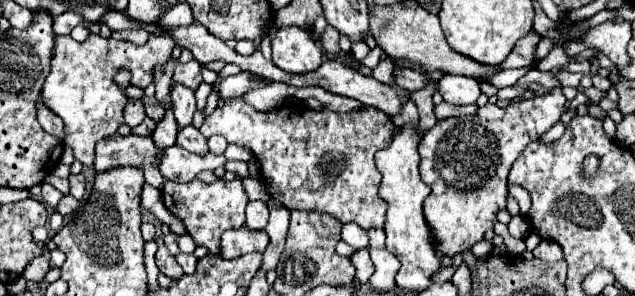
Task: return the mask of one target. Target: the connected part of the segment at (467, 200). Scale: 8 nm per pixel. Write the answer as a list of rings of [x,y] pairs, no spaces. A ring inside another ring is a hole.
[[[557,87],[549,95],[511,103],[507,107],[487,103],[485,107],[479,107],[475,115],[441,119],[433,129],[425,133],[425,137],[419,143],[421,177],[431,187],[431,195],[423,203],[423,213],[427,227],[433,233],[433,245],[437,249],[437,255],[453,257],[457,253],[463,253],[465,249],[471,249],[477,241],[483,239],[485,231],[491,229],[493,223],[497,221],[495,213],[499,209],[505,209],[507,175],[513,161],[529,145],[529,141],[539,139],[549,127],[553,127],[563,115],[563,111],[565,111],[565,97],[561,93],[561,87]]]

